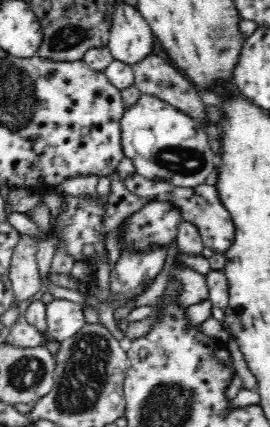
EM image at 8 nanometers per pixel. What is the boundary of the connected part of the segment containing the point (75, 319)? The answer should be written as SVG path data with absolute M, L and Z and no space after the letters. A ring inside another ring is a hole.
M67 299L46 303L46 312L47 336L58 343L75 335L86 324L81 305Z

